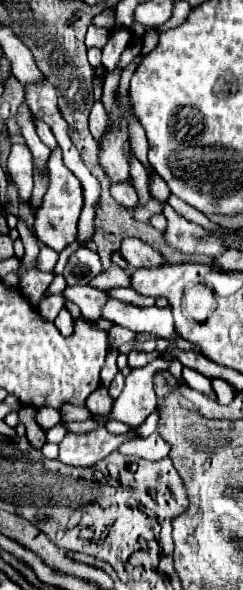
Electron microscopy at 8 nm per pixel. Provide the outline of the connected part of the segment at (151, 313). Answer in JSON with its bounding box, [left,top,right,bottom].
[101,298,173,338]

